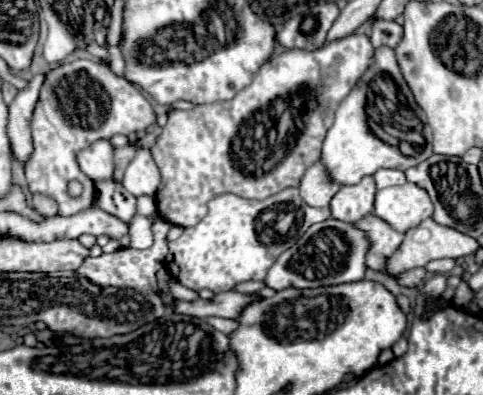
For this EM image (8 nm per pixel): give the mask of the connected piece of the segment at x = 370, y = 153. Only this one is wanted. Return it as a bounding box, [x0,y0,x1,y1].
[322,80,430,184]

